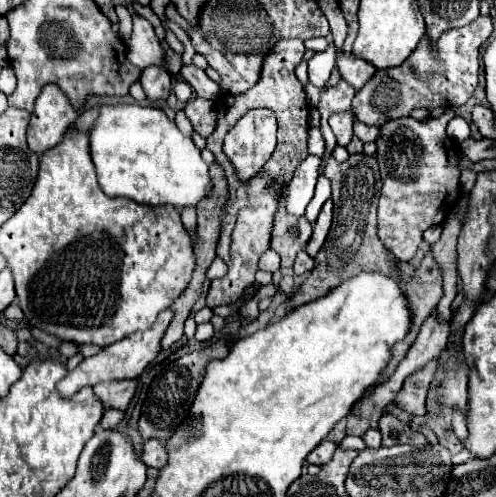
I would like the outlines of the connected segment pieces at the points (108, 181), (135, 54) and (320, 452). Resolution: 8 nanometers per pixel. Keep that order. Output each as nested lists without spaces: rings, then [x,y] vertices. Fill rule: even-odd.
[[[139,104],[103,106],[95,126],[89,130],[89,142],[91,158],[97,168],[97,180],[107,196],[125,196],[147,206],[171,204],[179,212],[183,208],[197,208],[199,202],[211,198],[213,180],[209,174],[209,164],[201,158],[201,150],[189,136],[181,134],[177,124],[159,108]]]
[[[133,14],[133,34],[125,42],[127,44],[127,60],[137,68],[147,66],[163,66],[165,52],[161,50],[161,44],[153,32],[153,26],[139,14]]]
[[[323,440],[309,456],[307,456],[307,462],[309,464],[325,464],[325,462],[329,462],[331,460],[331,456],[333,456],[333,452],[335,452],[335,444],[333,442],[329,442],[329,440]]]

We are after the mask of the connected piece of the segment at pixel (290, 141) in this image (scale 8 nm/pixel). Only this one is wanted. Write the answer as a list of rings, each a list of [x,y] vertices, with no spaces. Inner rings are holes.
[[[281,40],[271,54],[263,62],[263,72],[261,80],[249,88],[243,94],[221,94],[215,100],[215,112],[217,112],[217,128],[215,132],[207,138],[207,148],[215,154],[217,164],[225,170],[227,182],[229,182],[229,202],[227,210],[223,214],[223,224],[221,224],[221,236],[217,242],[217,256],[227,264],[229,272],[223,278],[211,280],[209,294],[207,294],[207,306],[215,308],[221,304],[231,304],[243,296],[243,290],[249,288],[255,282],[255,272],[257,272],[257,262],[261,254],[269,248],[271,244],[271,230],[273,230],[273,218],[277,214],[279,198],[283,196],[283,190],[291,182],[299,162],[309,156],[307,152],[307,118],[309,118],[309,104],[305,98],[303,84],[295,76],[295,68],[301,64],[305,54],[305,46],[301,40]],[[251,108],[271,108],[277,114],[277,148],[267,160],[267,164],[261,168],[261,172],[255,178],[249,178],[243,182],[237,174],[235,168],[231,166],[229,158],[223,154],[223,138],[225,134],[235,126],[235,122]]]

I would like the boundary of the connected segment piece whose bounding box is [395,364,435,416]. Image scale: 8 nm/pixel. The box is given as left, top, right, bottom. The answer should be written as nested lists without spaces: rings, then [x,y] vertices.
[[[427,364],[425,368],[417,370],[415,374],[411,374],[401,392],[395,398],[395,404],[399,404],[403,410],[423,416],[425,410],[425,402],[427,402],[427,392],[429,392],[429,382],[435,376],[435,364]]]

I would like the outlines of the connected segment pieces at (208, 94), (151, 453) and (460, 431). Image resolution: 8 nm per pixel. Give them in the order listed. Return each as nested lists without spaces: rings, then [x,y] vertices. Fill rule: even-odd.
[[[195,64],[183,66],[183,68],[181,68],[181,76],[183,76],[185,82],[197,92],[199,98],[213,100],[213,98],[219,94],[219,86],[205,74],[203,68],[197,68]]]
[[[145,440],[141,458],[143,458],[143,462],[147,466],[153,466],[153,468],[161,470],[167,464],[167,448],[159,440]]]
[[[455,410],[455,412],[453,412],[453,422],[451,422],[451,426],[453,426],[455,436],[463,442],[463,440],[467,438],[467,424],[465,424],[465,418],[461,416],[461,412],[459,412],[459,410]]]

